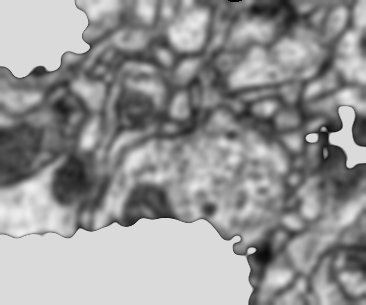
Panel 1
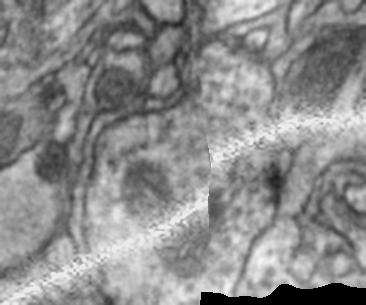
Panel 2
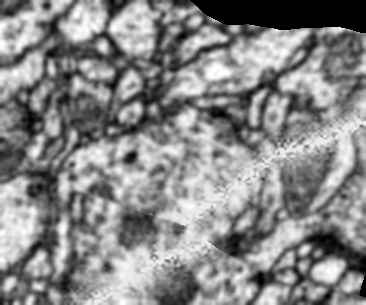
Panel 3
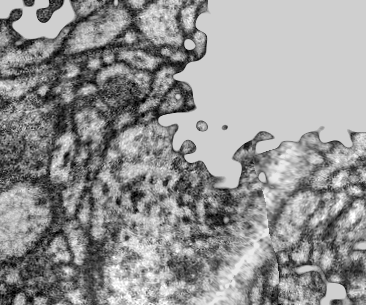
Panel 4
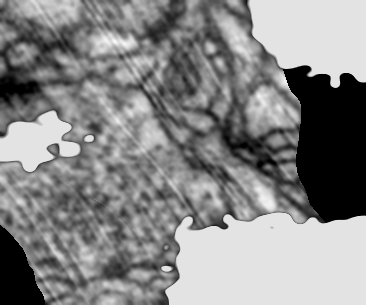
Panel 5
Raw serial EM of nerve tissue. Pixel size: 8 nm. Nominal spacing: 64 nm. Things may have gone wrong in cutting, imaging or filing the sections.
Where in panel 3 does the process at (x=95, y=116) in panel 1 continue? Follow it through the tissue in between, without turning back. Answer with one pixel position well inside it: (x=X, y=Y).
(x=38, y=144)

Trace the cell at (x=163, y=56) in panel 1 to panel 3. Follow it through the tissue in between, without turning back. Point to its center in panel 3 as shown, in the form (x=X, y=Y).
(x=103, y=46)

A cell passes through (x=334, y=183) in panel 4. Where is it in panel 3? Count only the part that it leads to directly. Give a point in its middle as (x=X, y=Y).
(x=289, y=259)

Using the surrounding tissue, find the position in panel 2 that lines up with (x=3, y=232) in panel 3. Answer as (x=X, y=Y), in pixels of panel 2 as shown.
(x=21, y=214)

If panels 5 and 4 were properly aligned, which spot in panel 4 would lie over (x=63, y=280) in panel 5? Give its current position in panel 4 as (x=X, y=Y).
(x=265, y=280)

